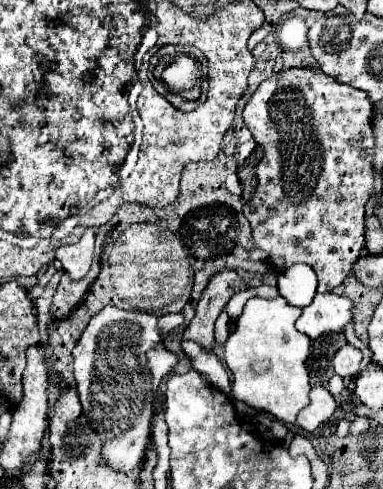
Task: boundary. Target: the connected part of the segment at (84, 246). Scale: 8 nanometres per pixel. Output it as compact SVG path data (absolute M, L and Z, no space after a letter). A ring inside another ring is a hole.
M87 228L79 238L79 242L71 246L61 246L55 250L55 258L61 262L69 278L79 280L89 272L91 258L93 258L93 244L95 244L95 232Z

